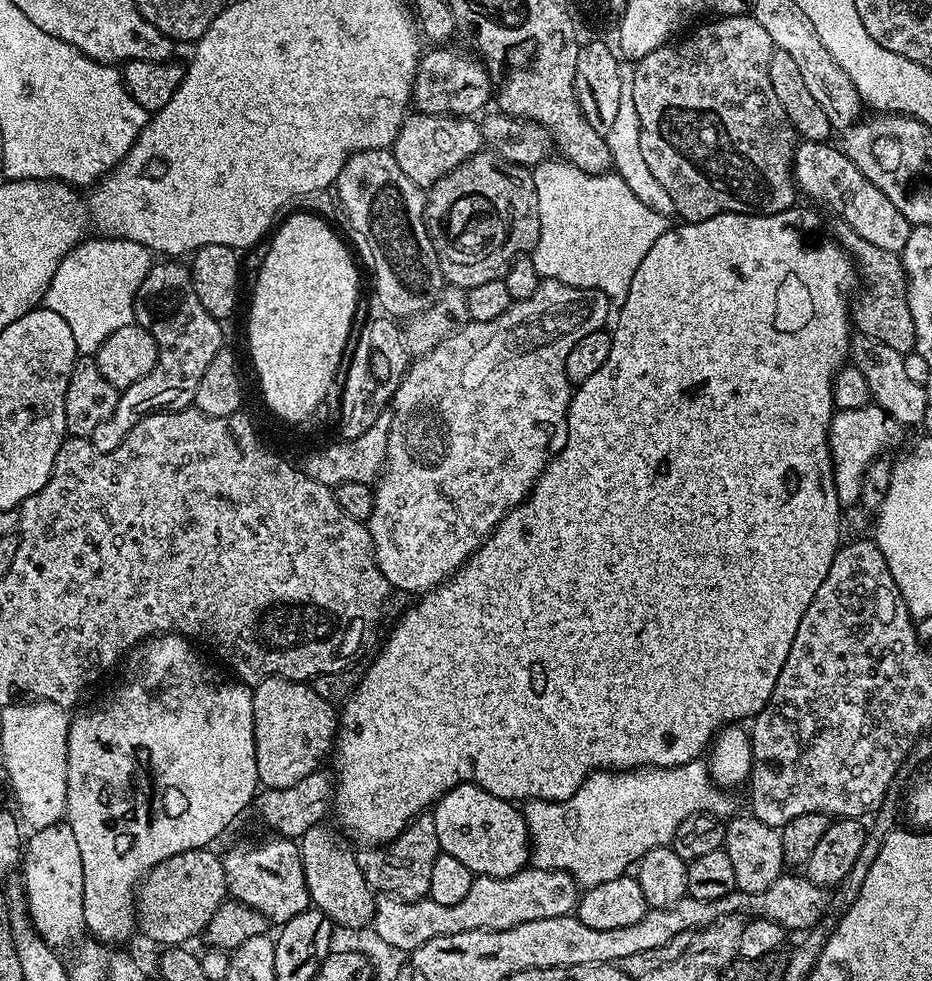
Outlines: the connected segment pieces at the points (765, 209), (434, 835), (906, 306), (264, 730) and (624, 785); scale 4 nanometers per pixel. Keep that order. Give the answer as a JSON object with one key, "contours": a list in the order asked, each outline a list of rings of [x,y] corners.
{"contours":[[[[751,14],[722,16],[709,19],[704,23],[699,25],[701,28],[697,32],[690,33],[689,31],[679,42],[669,42],[658,50],[646,54],[641,60],[635,61],[633,68],[636,69],[631,69],[630,75],[634,78],[634,110],[638,110],[638,122],[640,123],[642,158],[646,166],[650,166],[650,174],[658,178],[662,190],[670,194],[670,202],[675,215],[680,215],[681,221],[693,224],[727,212],[741,212],[747,216],[769,216],[784,212],[797,203],[798,189],[796,177],[792,174],[792,160],[796,156],[798,137],[790,118],[786,118],[786,110],[782,110],[782,102],[778,102],[778,97],[774,94],[774,86],[770,82],[768,67],[774,51],[770,34],[766,34],[762,22],[758,22]]],[[[431,814],[415,816],[389,844],[364,846],[356,852],[356,861],[366,882],[377,893],[403,900],[423,900],[430,890],[430,873],[441,854],[438,830]]],[[[841,219],[830,228],[831,235],[837,244],[852,257],[852,263],[859,279],[864,279],[864,289],[860,292],[860,301],[850,308],[850,320],[855,331],[862,336],[869,336],[882,346],[890,346],[905,354],[916,346],[914,334],[914,318],[910,318],[910,302],[908,301],[908,279],[904,269],[901,253],[881,250],[874,242],[866,242],[862,234],[858,234],[849,224]]],[[[271,676],[252,688],[254,710],[254,758],[258,781],[264,788],[285,788],[302,782],[321,767],[324,755],[333,751],[338,712],[333,701],[322,698],[311,683]]],[[[696,762],[681,769],[597,770],[570,798],[530,800],[523,805],[530,860],[537,868],[568,872],[587,890],[625,875],[650,850],[671,845],[674,830],[686,818],[699,812],[731,817],[734,809],[728,796],[714,787],[707,767]]]]}

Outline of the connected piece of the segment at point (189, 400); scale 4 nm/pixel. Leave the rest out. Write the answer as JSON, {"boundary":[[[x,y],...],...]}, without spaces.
{"boundary":[[[156,262],[146,274],[142,286],[138,286],[136,295],[135,323],[145,327],[152,333],[158,358],[154,362],[154,370],[141,380],[136,380],[128,388],[121,391],[118,406],[114,406],[114,414],[97,426],[90,437],[94,450],[109,452],[118,450],[118,446],[151,412],[177,412],[183,408],[193,407],[198,394],[198,382],[202,382],[202,374],[206,374],[206,366],[214,362],[214,354],[225,347],[224,332],[221,321],[216,320],[198,302],[198,294],[194,294],[192,274],[180,262]]]}

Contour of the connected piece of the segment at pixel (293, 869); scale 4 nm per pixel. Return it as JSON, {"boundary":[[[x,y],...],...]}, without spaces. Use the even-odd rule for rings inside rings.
{"boundary":[[[272,838],[261,844],[240,844],[223,853],[229,897],[262,914],[273,925],[284,924],[310,907],[300,845],[292,838]]]}

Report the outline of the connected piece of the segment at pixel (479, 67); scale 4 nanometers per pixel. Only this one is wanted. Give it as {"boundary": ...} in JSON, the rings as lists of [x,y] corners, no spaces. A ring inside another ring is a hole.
{"boundary":[[[448,46],[433,47],[433,52],[425,51],[416,67],[416,77],[412,87],[412,104],[417,113],[425,112],[435,116],[458,116],[472,118],[488,104],[494,96],[494,80],[491,80],[489,69],[479,59],[471,60],[460,52],[451,52]]]}

